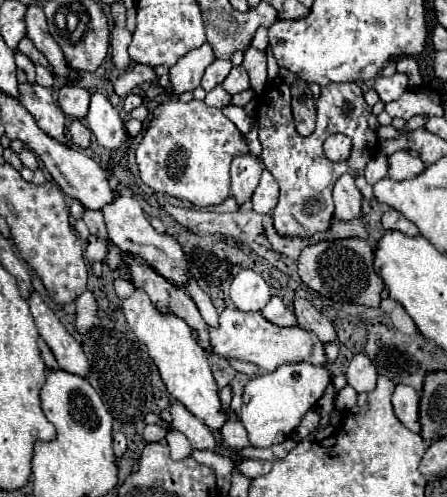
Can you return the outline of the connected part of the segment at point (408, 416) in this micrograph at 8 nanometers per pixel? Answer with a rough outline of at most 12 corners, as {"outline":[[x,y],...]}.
{"outline":[[397,386],[395,416],[411,432],[421,432],[419,394],[411,386]]}

